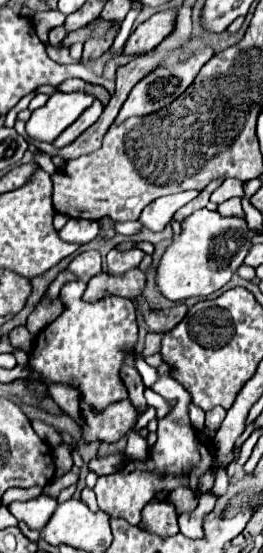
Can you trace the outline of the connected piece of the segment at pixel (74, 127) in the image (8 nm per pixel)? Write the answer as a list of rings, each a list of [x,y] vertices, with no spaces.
[[[94,100],[94,104],[90,108],[86,108],[86,112],[82,112],[82,116],[74,124],[70,124],[70,128],[66,128],[66,132],[62,132],[62,136],[58,136],[54,140],[54,146],[56,148],[64,148],[72,140],[76,140],[86,128],[90,128],[98,120],[100,114],[102,114],[102,102]]]

